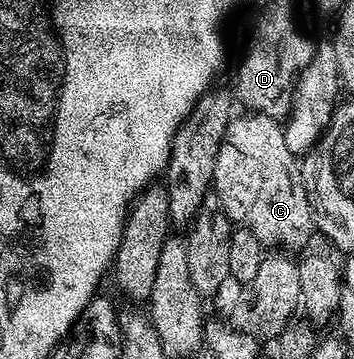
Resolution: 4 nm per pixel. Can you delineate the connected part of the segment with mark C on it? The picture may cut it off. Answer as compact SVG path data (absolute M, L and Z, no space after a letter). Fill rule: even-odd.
M258 113L236 114L225 129L225 137L221 141L221 149L217 153L215 166L214 194L219 196L223 210L232 220L248 223L255 229L254 234L264 244L295 243L299 235L307 235L313 231L313 203L309 198L309 187L303 184L303 175L299 172L300 160L289 151L283 136L284 128L280 120L270 119Z

